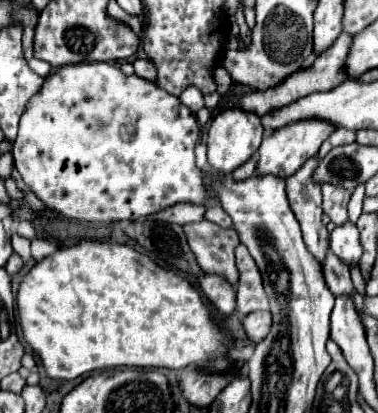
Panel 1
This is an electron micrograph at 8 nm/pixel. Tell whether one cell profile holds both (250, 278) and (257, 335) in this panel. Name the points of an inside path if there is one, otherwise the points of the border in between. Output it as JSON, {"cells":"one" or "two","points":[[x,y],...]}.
{"cells":"two","points":[[240,317],[249,315],[250,313],[256,311],[269,312]]}

